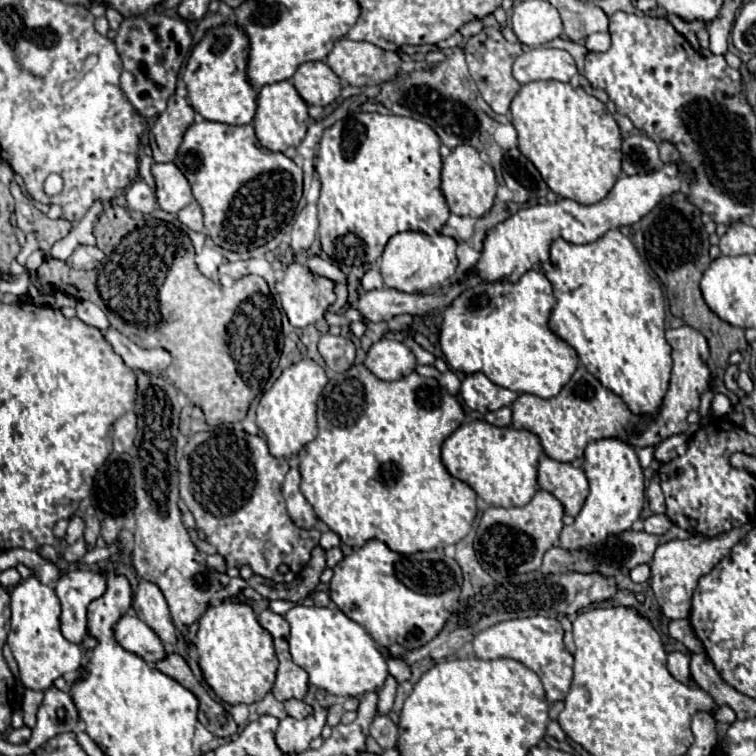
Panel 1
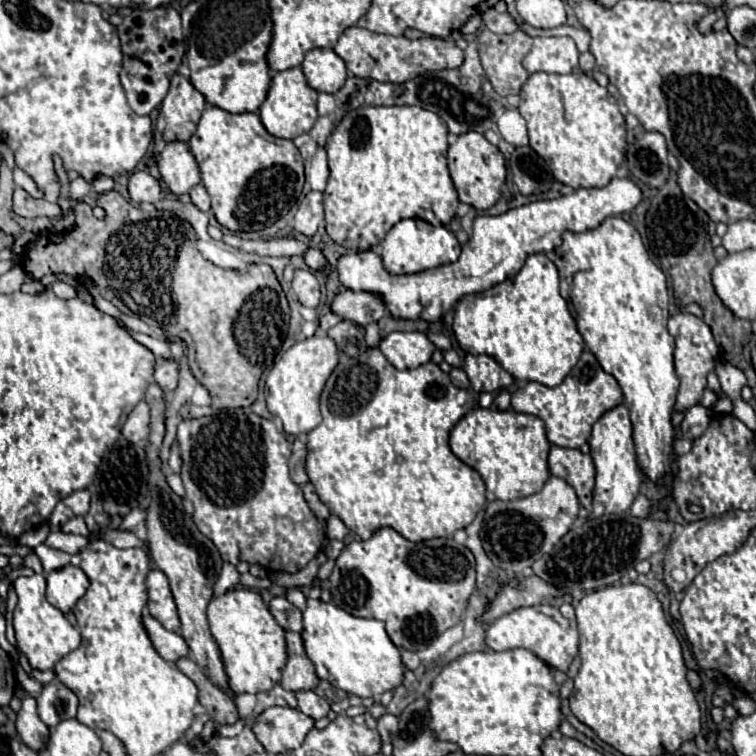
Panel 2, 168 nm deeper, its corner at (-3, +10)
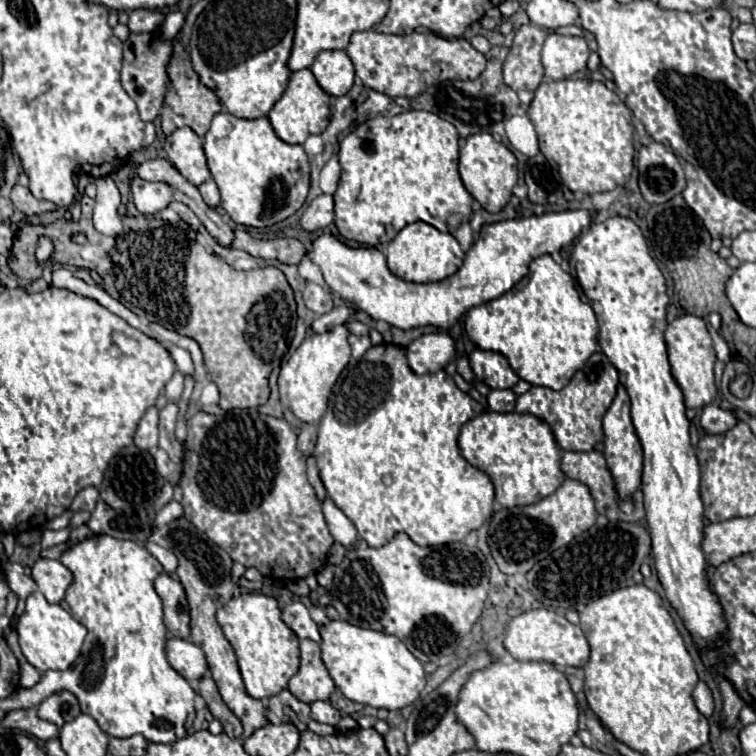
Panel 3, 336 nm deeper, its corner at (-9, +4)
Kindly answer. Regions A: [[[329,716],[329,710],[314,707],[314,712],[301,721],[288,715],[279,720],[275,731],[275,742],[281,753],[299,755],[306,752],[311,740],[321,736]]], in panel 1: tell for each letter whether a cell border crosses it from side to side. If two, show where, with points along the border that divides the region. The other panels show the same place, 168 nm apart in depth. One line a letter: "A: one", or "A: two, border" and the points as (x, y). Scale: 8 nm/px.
A: one

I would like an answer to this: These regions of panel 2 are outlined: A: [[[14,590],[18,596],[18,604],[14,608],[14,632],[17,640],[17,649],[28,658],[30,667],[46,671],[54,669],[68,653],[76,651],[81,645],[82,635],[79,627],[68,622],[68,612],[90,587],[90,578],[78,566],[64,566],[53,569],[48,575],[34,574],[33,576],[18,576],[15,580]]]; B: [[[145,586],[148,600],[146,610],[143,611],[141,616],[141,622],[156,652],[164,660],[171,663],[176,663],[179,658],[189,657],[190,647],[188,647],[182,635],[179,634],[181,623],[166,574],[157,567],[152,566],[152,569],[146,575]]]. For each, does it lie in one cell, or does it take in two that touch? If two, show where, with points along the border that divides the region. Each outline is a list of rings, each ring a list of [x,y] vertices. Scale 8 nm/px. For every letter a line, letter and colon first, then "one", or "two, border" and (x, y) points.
A: two, border (46, 575), (45, 597), (65, 616)
B: two, border (146, 610), (167, 629), (178, 633)

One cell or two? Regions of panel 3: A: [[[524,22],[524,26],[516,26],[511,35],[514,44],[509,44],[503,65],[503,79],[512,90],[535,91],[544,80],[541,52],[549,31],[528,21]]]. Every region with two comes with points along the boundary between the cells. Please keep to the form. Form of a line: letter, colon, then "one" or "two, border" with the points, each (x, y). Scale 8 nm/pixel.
A: one

